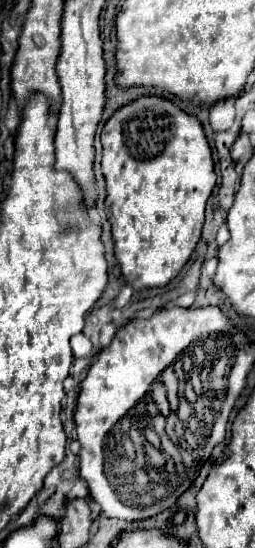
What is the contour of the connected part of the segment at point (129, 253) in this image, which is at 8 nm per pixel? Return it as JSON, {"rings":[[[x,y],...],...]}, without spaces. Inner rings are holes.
{"rings":[[[141,96],[121,108],[105,122],[101,132],[101,170],[107,184],[107,218],[115,238],[115,258],[121,272],[135,290],[165,286],[189,260],[201,238],[205,204],[215,188],[211,148],[203,124],[195,114],[183,112],[173,100],[163,96]]]}

